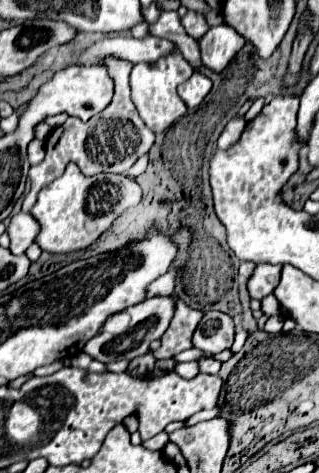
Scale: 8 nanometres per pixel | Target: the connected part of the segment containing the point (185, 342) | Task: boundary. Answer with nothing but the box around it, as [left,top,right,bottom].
[152,304,202,360]

